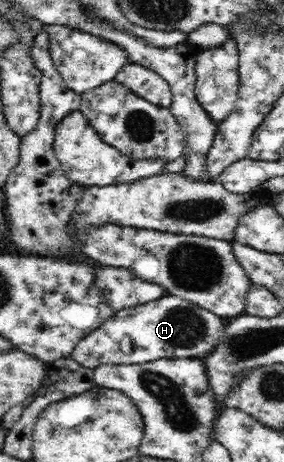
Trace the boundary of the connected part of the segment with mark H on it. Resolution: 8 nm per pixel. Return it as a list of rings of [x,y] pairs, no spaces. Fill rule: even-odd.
[[[167,294],[162,299],[152,301],[143,305],[134,305],[117,310],[114,316],[106,319],[96,331],[90,332],[88,336],[81,337],[70,350],[70,357],[84,368],[95,369],[100,365],[123,365],[150,363],[158,359],[176,358],[200,358],[206,357],[216,348],[222,339],[224,324],[220,317],[213,312],[190,302]]]

